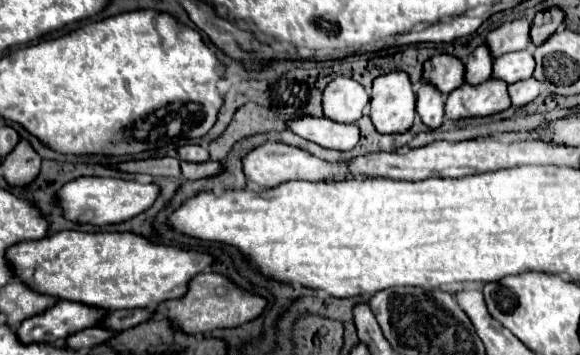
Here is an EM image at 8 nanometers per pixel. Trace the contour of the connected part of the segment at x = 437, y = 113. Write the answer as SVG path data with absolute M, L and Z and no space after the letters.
M423 82L421 88L417 90L417 114L419 114L419 118L427 126L437 128L437 126L441 126L443 116L445 116L443 106L445 106L445 96L435 86L431 86L431 82Z

